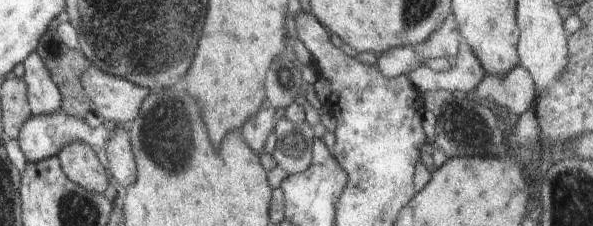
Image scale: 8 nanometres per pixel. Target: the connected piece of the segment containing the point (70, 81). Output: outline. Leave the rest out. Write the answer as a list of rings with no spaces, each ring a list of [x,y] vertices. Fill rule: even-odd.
[[[50,32],[41,40],[37,54],[45,62],[46,69],[49,70],[50,77],[53,78],[54,84],[61,92],[61,112],[67,116],[85,120],[88,112],[93,110],[92,102],[85,92],[84,84],[82,84],[83,76],[89,70],[90,62],[80,49],[70,49],[68,45],[64,45],[58,38],[56,32]]]

